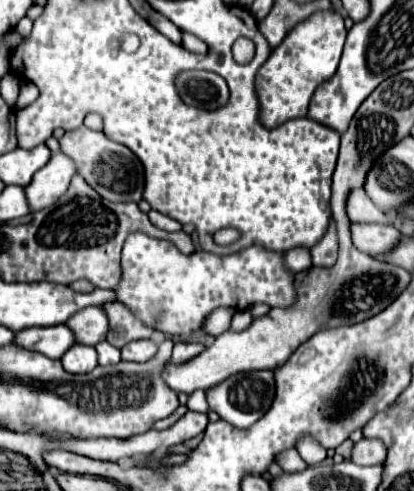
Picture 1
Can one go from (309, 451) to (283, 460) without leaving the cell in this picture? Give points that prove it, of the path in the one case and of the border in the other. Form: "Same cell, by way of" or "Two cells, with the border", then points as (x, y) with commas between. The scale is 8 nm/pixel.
Two cells, with the border (296, 448), (298, 450), (298, 453), (300, 454), (300, 457), (302, 457), (302, 459), (307, 463), (309, 467)

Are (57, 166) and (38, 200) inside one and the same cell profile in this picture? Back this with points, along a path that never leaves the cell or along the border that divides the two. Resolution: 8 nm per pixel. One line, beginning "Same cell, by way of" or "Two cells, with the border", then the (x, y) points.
Same cell, by way of (42, 201)

